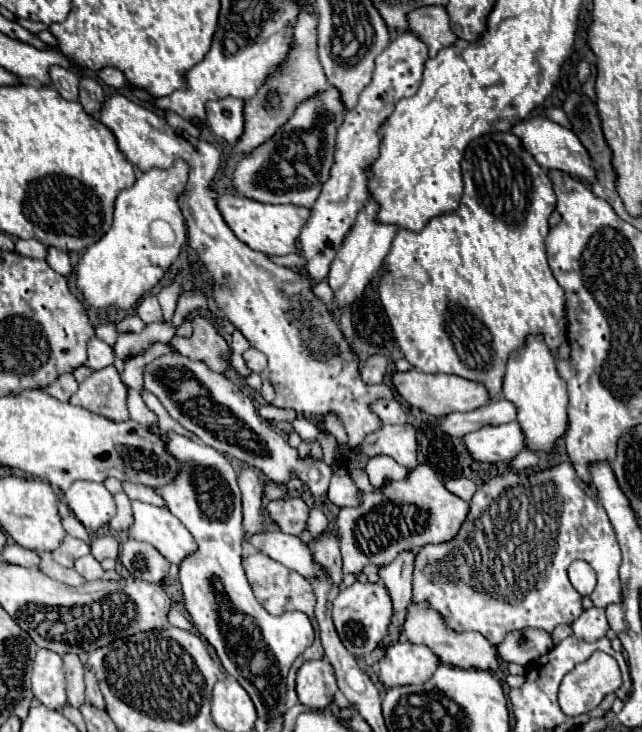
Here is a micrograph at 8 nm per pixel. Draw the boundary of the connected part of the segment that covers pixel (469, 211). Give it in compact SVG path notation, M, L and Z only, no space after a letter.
M488 133L488 135L482 135L474 141L470 141L470 145L464 151L464 159L462 159L462 179L464 179L464 193L462 193L462 199L460 199L460 205L456 211L432 217L426 223L426 227L418 233L414 233L410 229L398 229L398 233L392 241L392 251L384 259L384 267L382 267L380 281L378 281L378 295L386 309L394 337L396 337L404 357L416 369L420 369L424 373L454 373L454 375L460 375L470 381L482 381L488 387L490 397L496 399L502 391L502 377L504 377L504 367L506 367L508 355L512 351L516 351L520 345L524 345L524 341L530 333L544 335L544 339L552 351L556 351L560 347L560 343L566 341L566 323L568 321L566 321L566 307L564 307L564 291L558 285L558 281L554 279L552 269L548 267L546 247L544 247L544 241L548 237L548 219L554 211L556 197L554 197L554 191L552 191L546 171L522 147L520 139L514 133Z

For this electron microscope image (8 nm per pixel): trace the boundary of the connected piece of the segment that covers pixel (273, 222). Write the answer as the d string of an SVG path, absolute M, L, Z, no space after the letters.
M220 195L218 209L228 227L240 241L264 255L296 253L298 251L296 239L310 215L310 209L302 205L266 205L266 203L256 203L252 199L244 199L242 195Z

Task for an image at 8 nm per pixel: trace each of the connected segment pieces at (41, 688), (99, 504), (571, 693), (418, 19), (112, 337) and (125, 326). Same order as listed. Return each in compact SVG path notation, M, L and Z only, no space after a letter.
M38 649L32 669L32 693L44 707L62 711L66 703L66 675L58 653Z
M76 481L64 493L64 497L68 507L88 531L96 531L102 525L108 525L116 515L114 497L102 483Z
M596 651L588 661L576 665L570 673L567 673L561 682L558 692L558 703L560 709L566 715L582 715L588 713L590 709L594 709L608 693L614 693L620 687L622 679L620 679L620 669L614 657Z
M440 5L418 7L410 11L406 19L410 31L428 47L430 57L456 41L456 35L450 29L450 17L446 13L446 7Z
M101 325L95 330L96 336L102 339L105 343L110 345L111 347L114 346L116 339L118 337L118 332L115 326L109 325Z
M128 315L124 317L124 321L118 325L118 331L132 331L132 333L140 333L146 327L146 323L138 317L138 315Z

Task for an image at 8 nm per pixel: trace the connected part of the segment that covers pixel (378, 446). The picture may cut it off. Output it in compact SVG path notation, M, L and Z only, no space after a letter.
M410 423L384 425L380 431L368 435L362 443L362 453L366 453L368 457L388 455L408 469L414 469L418 465L416 449L418 449L416 429Z

